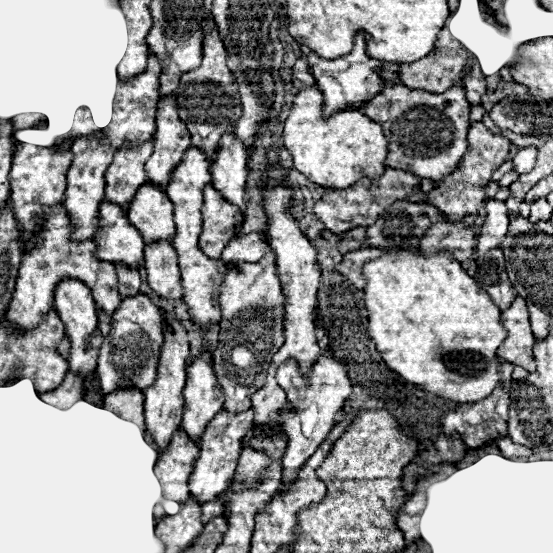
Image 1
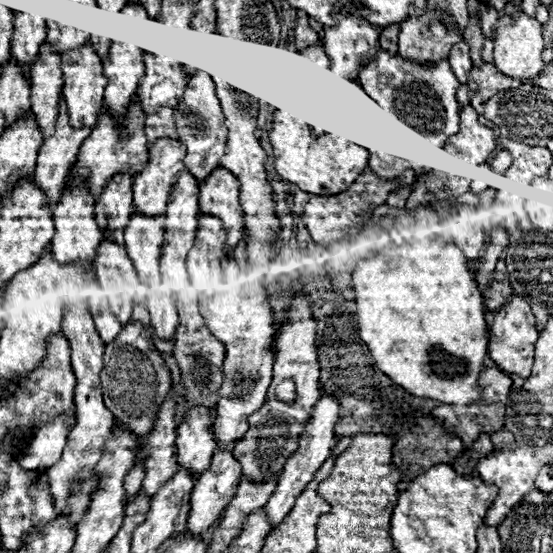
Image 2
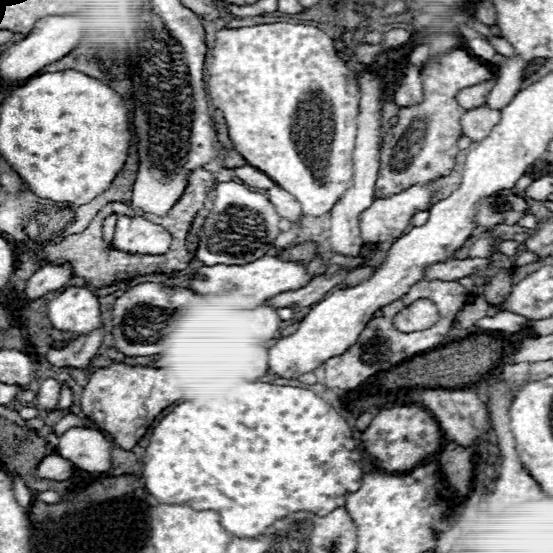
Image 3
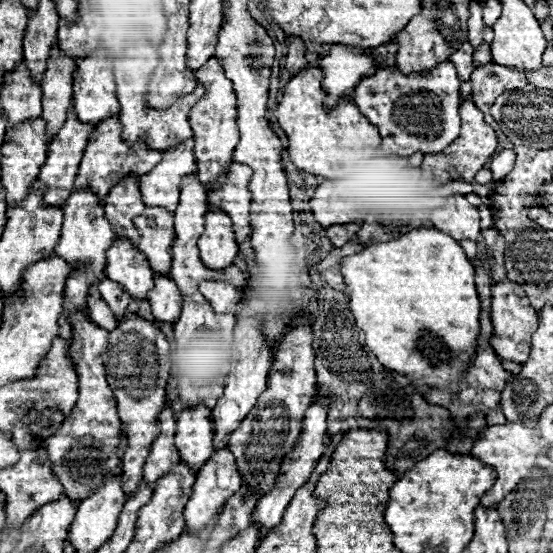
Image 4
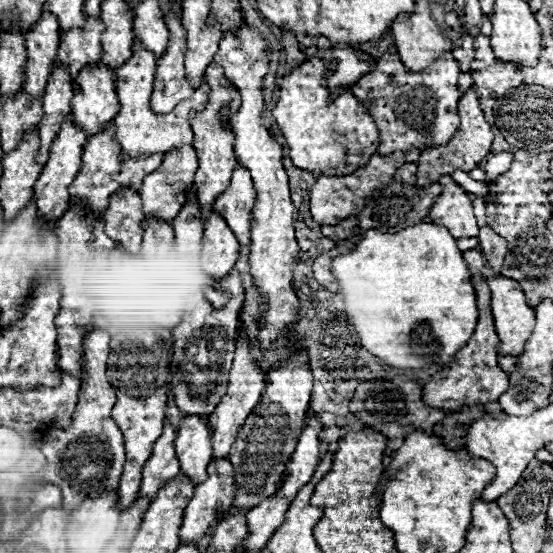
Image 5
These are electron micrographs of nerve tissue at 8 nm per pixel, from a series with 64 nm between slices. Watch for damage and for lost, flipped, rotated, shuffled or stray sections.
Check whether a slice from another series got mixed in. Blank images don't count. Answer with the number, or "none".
3

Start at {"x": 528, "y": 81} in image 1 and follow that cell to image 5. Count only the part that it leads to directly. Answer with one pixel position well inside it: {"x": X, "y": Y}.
{"x": 517, "y": 35}

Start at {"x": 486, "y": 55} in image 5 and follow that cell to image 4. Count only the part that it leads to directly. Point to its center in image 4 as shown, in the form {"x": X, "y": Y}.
{"x": 483, "y": 55}

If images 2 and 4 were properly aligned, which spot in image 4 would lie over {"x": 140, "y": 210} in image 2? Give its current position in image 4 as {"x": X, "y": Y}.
{"x": 149, "y": 200}

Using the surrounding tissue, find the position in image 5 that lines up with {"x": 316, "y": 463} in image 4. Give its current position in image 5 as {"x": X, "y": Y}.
{"x": 316, "y": 463}

